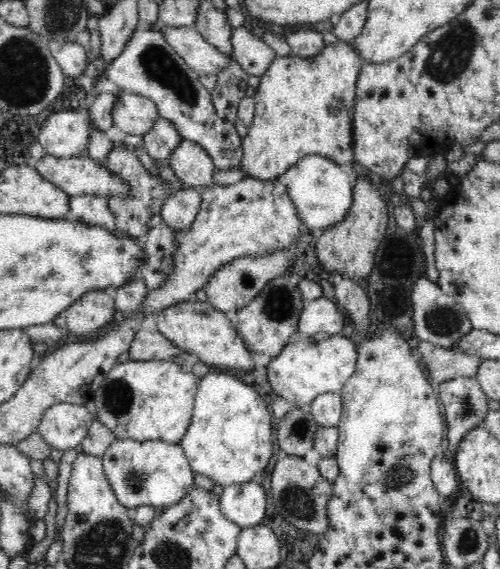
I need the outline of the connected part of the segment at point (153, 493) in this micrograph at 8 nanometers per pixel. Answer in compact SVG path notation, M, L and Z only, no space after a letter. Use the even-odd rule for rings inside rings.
M115 438L101 457L108 483L125 509L151 506L161 511L170 508L194 486L193 469L179 443Z

